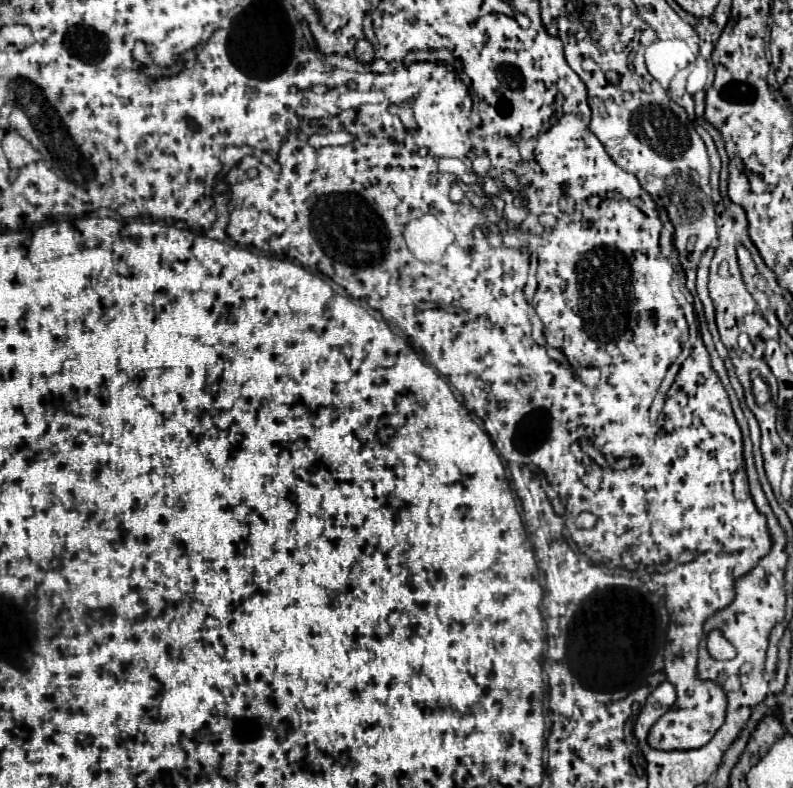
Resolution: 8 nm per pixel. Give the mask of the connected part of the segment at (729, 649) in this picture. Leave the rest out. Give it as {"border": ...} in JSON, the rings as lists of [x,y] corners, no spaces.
{"border":[[[710,631],[707,636],[707,648],[716,660],[730,660],[737,654],[736,647],[720,631]]]}

